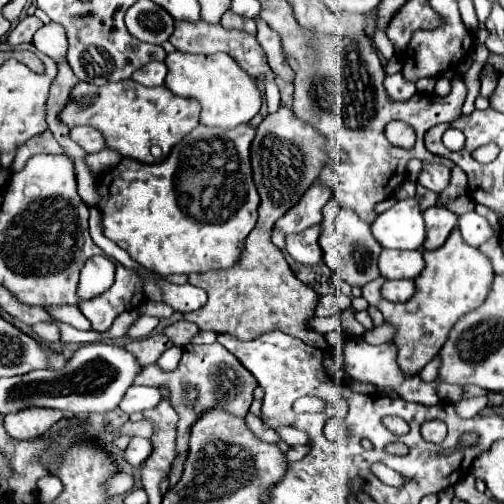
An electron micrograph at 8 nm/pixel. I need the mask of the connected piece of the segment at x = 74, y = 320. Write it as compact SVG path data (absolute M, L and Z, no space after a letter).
M54 307L54 309L48 309L48 313L52 317L56 317L58 321L68 323L68 325L72 325L76 329L90 329L92 327L92 323L76 307Z

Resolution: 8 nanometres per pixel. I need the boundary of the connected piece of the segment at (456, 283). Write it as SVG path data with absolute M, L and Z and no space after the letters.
M454 227L454 231L448 235L446 243L440 249L426 251L424 261L426 267L414 279L416 293L406 303L388 303L386 299L382 299L380 289L386 281L382 276L362 287L362 297L369 305L382 311L386 323L392 323L396 327L394 343L398 345L398 361L400 369L404 369L408 377L412 377L412 373L418 375L424 365L438 355L458 317L484 303L494 277L494 269L488 257L476 247L464 243L458 227Z

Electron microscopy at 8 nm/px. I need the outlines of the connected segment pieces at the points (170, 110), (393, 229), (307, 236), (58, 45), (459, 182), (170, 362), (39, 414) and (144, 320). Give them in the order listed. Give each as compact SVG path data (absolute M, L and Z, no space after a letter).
M132 79L108 83L102 87L80 81L72 87L68 105L60 111L60 123L68 129L76 125L88 125L102 133L106 147L118 151L122 157L150 163L150 147L160 145L166 157L170 149L182 141L194 127L198 127L200 103L196 99L178 97L166 87L144 87Z
M416 199L398 201L380 213L370 229L384 249L420 249L426 239L426 225Z
M312 225L302 233L286 235L286 251L288 255L304 265L316 265L322 259L322 249L318 245L320 225Z
M46 23L44 27L40 27L34 35L34 45L38 51L50 55L54 61L60 61L66 57L68 51L68 41L66 41L66 33L62 25L56 23Z
M452 167L452 175L450 175L450 183L448 183L448 187L442 191L442 193L438 193L438 201L436 201L436 205L440 205L440 207L446 207L450 201L454 201L456 197L460 197L460 195L464 195L466 193L466 177L464 177L464 171L460 169L460 167Z
M170 347L170 349L166 349L166 351L162 353L162 357L158 359L158 365L160 365L162 369L166 369L166 371L172 371L172 369L178 367L180 357L182 357L182 349L180 349L180 347Z
M24 409L24 413L8 413L4 427L14 439L36 439L62 419L58 409Z
M140 315L140 317L128 327L126 335L128 335L130 339L142 339L142 337L148 337L148 335L158 327L158 323L160 323L160 319L156 319L156 317Z

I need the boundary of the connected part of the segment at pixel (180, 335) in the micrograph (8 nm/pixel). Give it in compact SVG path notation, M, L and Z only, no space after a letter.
M182 319L182 321L176 321L176 323L168 325L168 327L164 327L162 333L164 333L174 345L188 345L190 337L194 337L194 335L198 333L198 327L196 327L194 323L190 323L190 321Z

